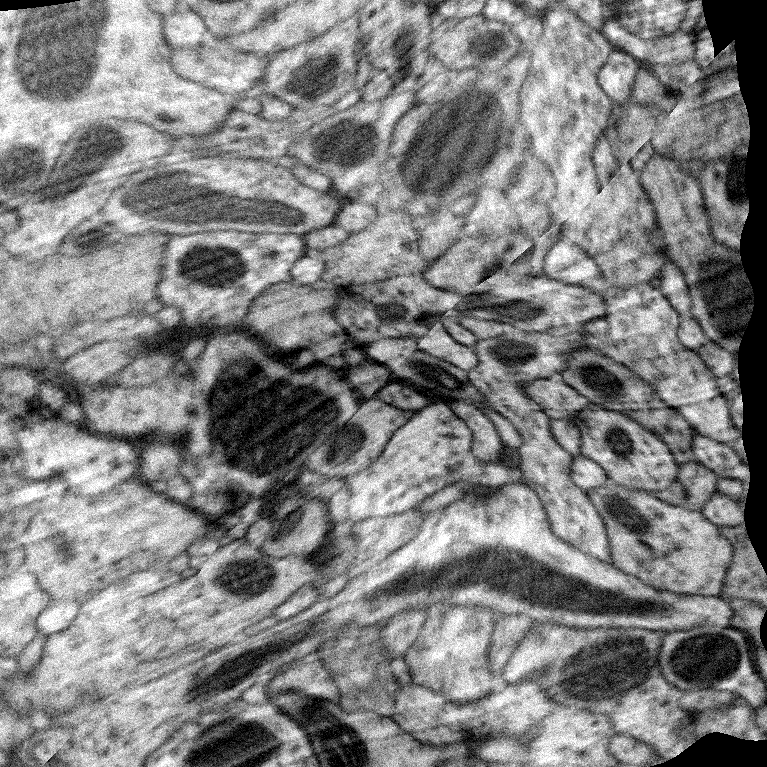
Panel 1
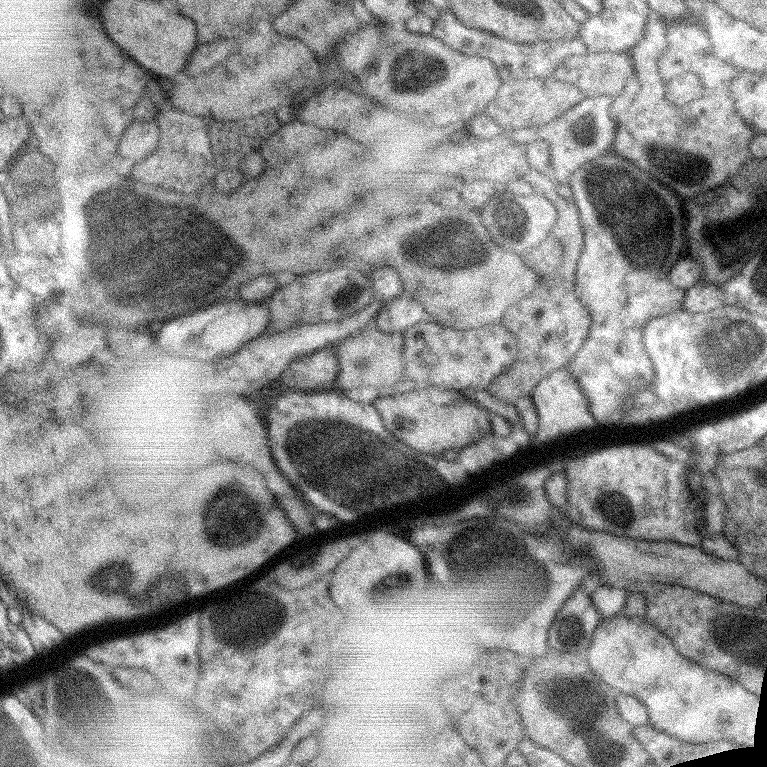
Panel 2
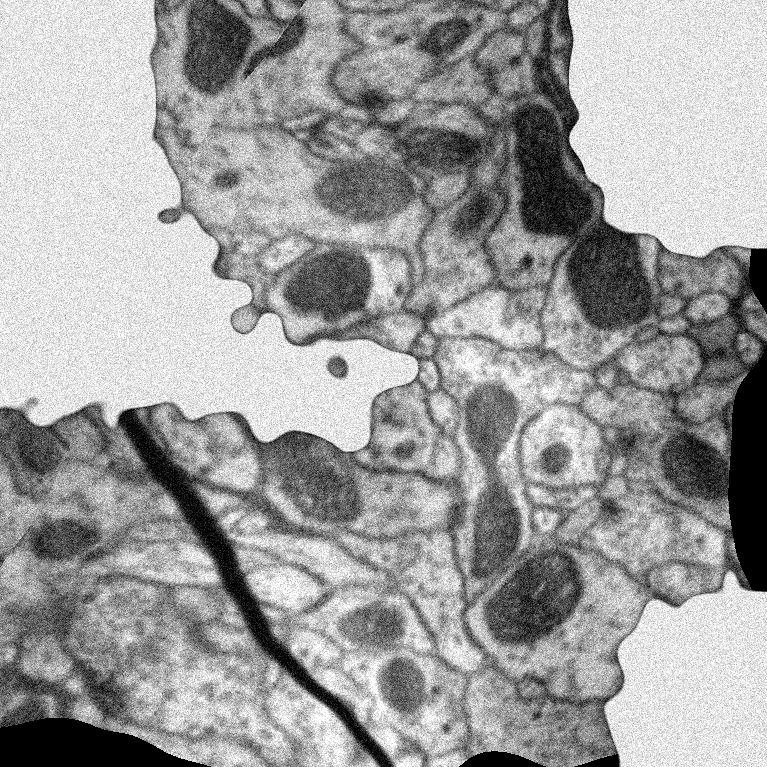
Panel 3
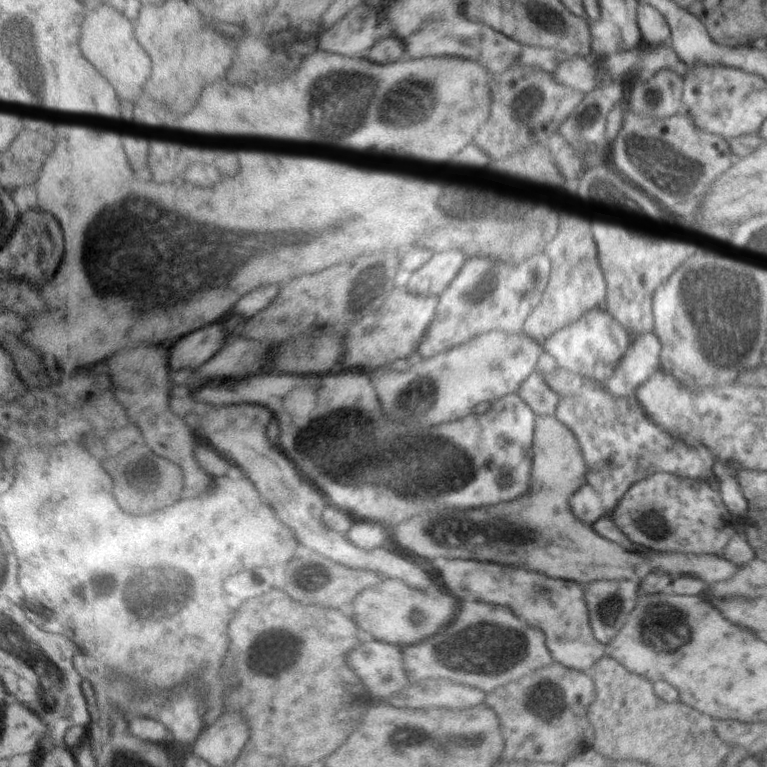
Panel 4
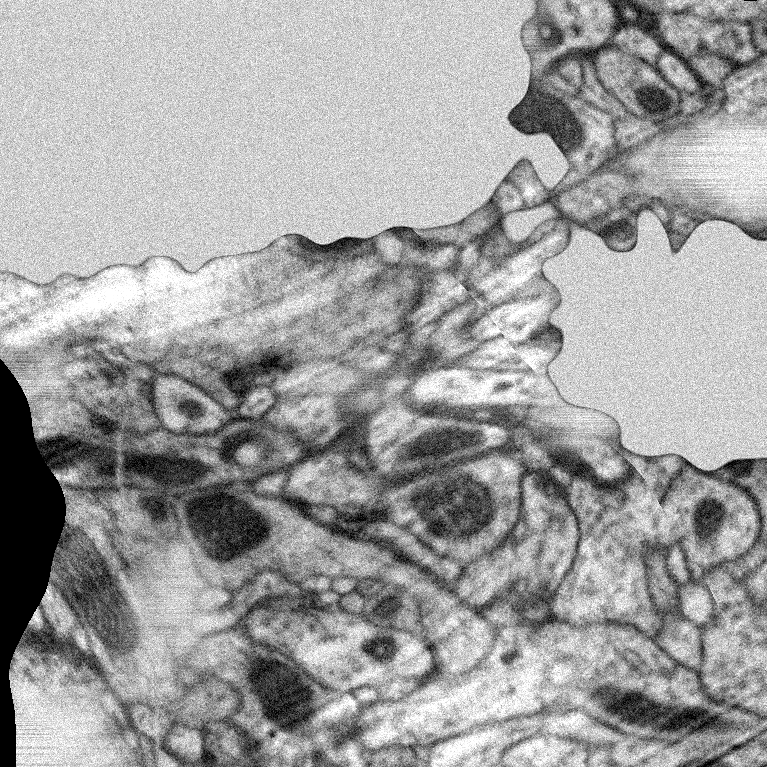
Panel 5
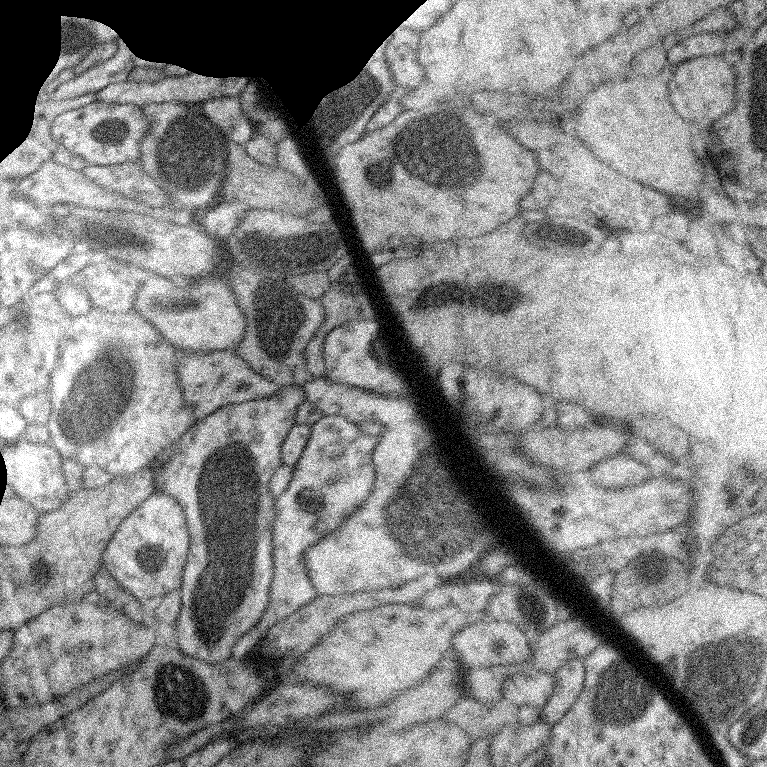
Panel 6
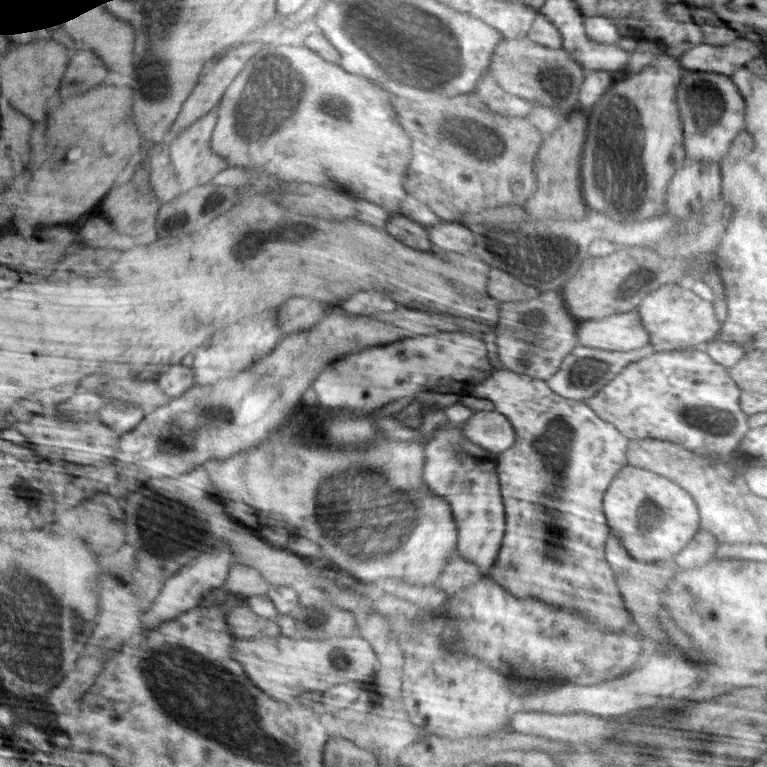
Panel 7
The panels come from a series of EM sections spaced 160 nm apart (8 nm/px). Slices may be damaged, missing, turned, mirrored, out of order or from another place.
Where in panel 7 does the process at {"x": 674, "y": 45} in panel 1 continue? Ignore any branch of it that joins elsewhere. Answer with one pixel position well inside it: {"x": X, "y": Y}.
{"x": 727, "y": 59}

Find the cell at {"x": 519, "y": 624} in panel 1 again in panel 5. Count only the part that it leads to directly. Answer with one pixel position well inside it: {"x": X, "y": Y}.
{"x": 601, "y": 766}

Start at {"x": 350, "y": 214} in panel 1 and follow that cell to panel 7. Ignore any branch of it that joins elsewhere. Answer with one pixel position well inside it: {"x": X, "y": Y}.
{"x": 452, "y": 237}

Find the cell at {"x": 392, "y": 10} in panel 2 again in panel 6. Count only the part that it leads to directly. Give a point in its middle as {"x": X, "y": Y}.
{"x": 400, "y": 51}

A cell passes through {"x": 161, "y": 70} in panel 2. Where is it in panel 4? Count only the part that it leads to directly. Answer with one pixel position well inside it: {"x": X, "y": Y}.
{"x": 110, "y": 40}

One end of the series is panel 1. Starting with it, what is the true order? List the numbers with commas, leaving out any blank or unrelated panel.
1, 5, 7, 6, 3, 4, 2

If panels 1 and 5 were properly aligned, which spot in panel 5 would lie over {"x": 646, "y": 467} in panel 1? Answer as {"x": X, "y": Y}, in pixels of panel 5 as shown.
{"x": 737, "y": 515}

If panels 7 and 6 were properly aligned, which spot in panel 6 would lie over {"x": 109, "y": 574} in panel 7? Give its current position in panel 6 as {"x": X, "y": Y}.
{"x": 642, "y": 633}

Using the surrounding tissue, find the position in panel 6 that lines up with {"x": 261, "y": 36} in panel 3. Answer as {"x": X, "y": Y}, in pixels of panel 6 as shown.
{"x": 378, "y": 147}

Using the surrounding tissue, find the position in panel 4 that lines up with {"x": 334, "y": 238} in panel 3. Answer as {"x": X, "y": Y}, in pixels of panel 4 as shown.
{"x": 477, "y": 240}

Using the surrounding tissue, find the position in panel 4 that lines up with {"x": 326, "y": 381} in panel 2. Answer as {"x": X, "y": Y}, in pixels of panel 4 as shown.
{"x": 358, "y": 363}

